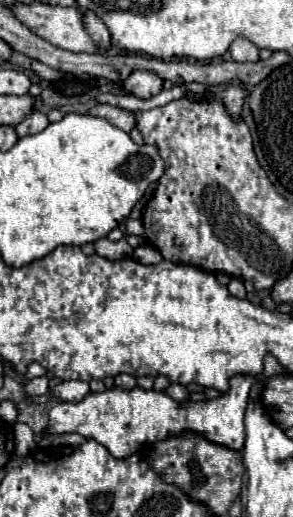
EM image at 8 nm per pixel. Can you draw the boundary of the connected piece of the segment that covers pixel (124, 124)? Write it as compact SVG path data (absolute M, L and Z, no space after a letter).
M98 105L90 111L90 115L96 117L104 117L108 119L112 125L120 127L122 131L130 131L136 125L136 113L128 111L128 109L120 109L120 107L112 107L112 105Z

